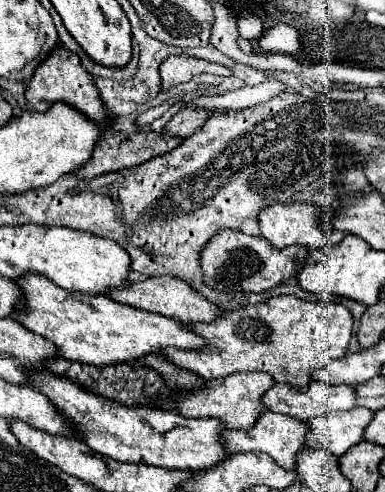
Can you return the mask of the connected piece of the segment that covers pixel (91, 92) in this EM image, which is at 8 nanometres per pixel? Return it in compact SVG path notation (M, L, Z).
M57 44L57 46L49 52L49 56L37 66L37 70L33 72L33 78L31 78L29 84L27 84L25 98L27 98L27 102L29 102L35 110L39 110L39 112L47 110L47 108L51 106L51 102L63 100L63 102L79 108L81 112L85 112L89 118L93 118L93 120L99 122L101 126L105 126L105 122L107 122L107 114L105 114L103 102L101 102L101 98L99 98L99 90L97 90L97 86L95 86L95 82L93 82L93 76L81 66L79 56L77 56L75 52L63 48L61 44Z

